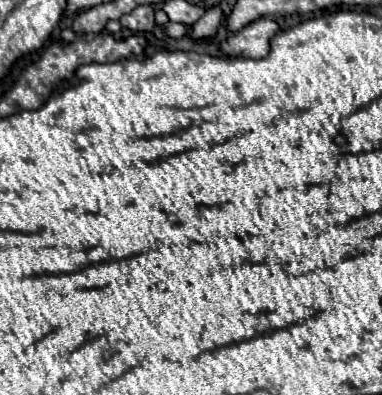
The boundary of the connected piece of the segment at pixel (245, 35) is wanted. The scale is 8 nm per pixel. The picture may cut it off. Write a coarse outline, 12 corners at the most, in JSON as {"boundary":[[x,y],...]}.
{"boundary":[[260,17],[220,43],[227,57],[262,59],[278,25]]}

